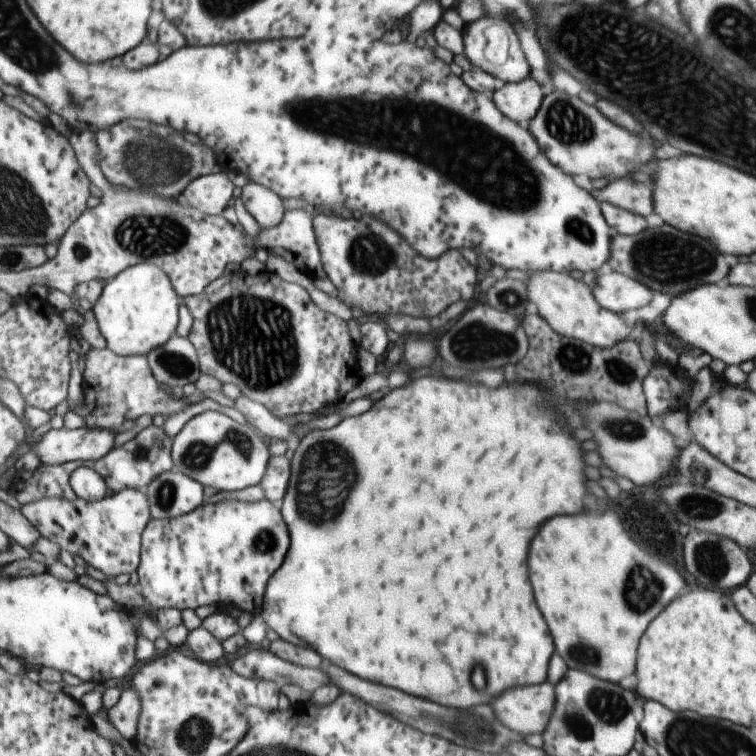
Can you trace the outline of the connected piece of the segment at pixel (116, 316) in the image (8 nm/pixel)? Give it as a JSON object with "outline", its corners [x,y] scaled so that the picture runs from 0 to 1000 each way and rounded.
{"outline":[[[185,349],[168,354],[138,374],[122,413],[142,459],[149,466],[157,471],[196,471],[197,466],[218,458],[233,443],[241,397],[216,354]]]}

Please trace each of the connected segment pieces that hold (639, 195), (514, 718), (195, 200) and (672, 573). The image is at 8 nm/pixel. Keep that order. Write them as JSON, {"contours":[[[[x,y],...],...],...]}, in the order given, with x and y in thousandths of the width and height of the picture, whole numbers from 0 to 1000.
{"contours":[[[[836,234],[804,239],[795,251],[790,251],[790,259],[795,259],[795,267],[804,267],[851,288],[864,283],[860,245],[843,241]]],[[[721,902],[705,910],[684,910],[673,921],[660,921],[647,935],[664,960],[688,974],[700,974],[724,966],[734,931],[731,907]]],[[[299,225],[265,233],[250,243],[238,261],[271,283],[292,284],[308,263],[308,241],[300,235]]],[[[806,672],[787,680],[766,677],[721,688],[721,693],[716,693],[716,704],[710,704],[700,720],[697,757],[708,799],[724,823],[734,862],[745,870],[749,884],[769,886],[813,905],[837,889],[840,854],[856,825],[890,791],[909,783],[909,770],[901,757],[888,743],[869,738],[853,722],[835,714],[819,680]]]]}

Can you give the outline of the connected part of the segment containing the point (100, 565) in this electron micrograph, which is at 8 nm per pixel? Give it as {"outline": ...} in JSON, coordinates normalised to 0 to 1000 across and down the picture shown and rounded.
{"outline":[[[165,647],[146,653],[134,664],[127,665],[112,664],[104,657],[97,664],[86,659],[57,659],[57,661],[29,668],[28,675],[36,688],[40,688],[41,693],[52,700],[57,712],[78,720],[102,743],[116,745],[149,766],[157,759],[173,761],[176,757],[184,755],[190,704],[201,688],[200,667],[197,667],[197,656],[194,656],[193,648]]]}

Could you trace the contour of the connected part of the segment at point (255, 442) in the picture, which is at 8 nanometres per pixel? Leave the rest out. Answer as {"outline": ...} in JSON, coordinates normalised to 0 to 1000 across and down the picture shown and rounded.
{"outline":[[[276,542],[258,549],[229,581],[230,622],[243,624],[247,630],[265,636],[266,640],[286,646],[287,649],[321,648],[332,640],[343,640],[343,635],[353,627],[351,619],[354,619],[353,608],[357,608],[357,606],[356,598],[353,598],[353,587],[348,585],[348,579],[335,566],[329,566],[327,560],[313,560],[295,545]]]}

